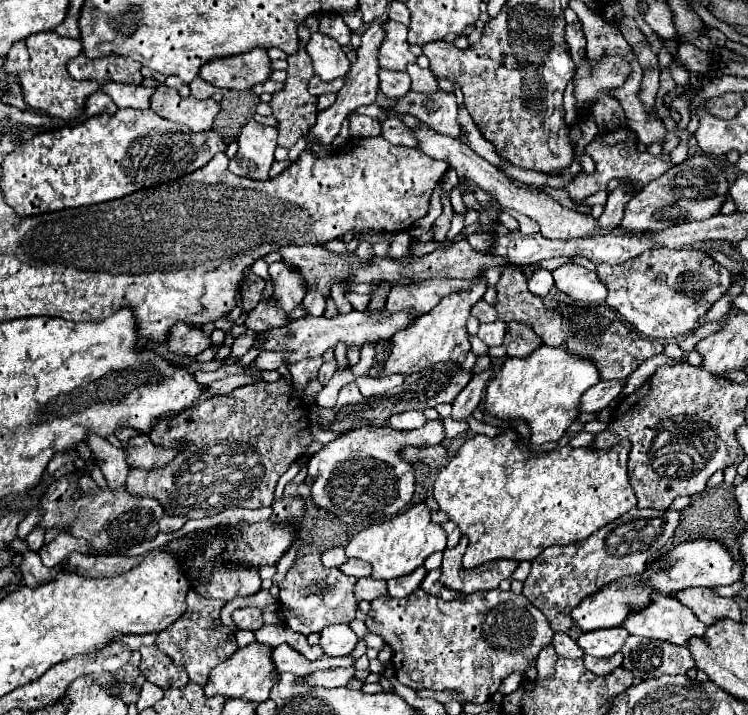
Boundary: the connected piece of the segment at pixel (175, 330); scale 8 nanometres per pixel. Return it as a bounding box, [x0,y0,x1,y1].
[169,323,211,359]

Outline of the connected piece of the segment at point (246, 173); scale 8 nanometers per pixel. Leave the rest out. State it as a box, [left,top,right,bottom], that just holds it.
[229,121,277,179]

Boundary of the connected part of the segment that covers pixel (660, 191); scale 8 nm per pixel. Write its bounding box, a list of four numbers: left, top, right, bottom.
[621,153,729,231]

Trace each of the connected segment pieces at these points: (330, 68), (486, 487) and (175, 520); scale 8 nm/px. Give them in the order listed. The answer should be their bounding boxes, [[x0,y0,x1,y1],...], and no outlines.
[[307,33,349,81],[433,429,637,569],[159,515,187,533]]

